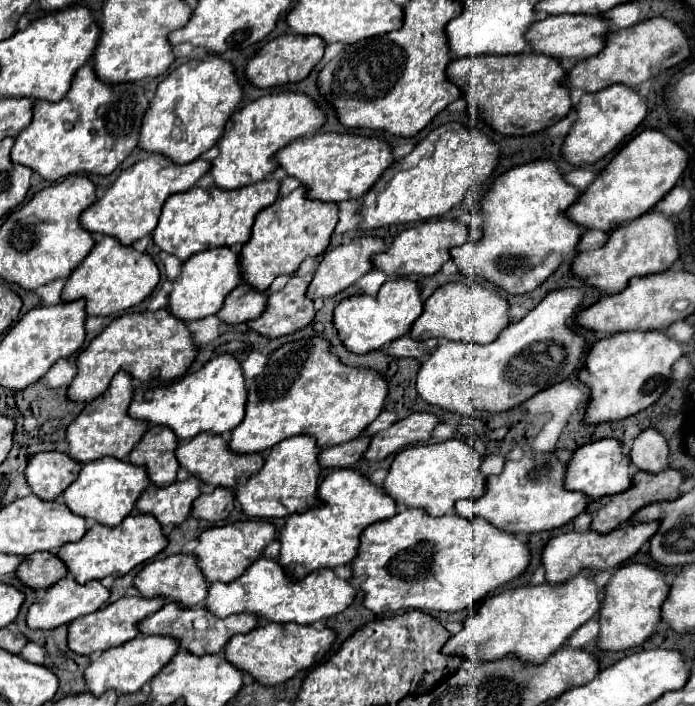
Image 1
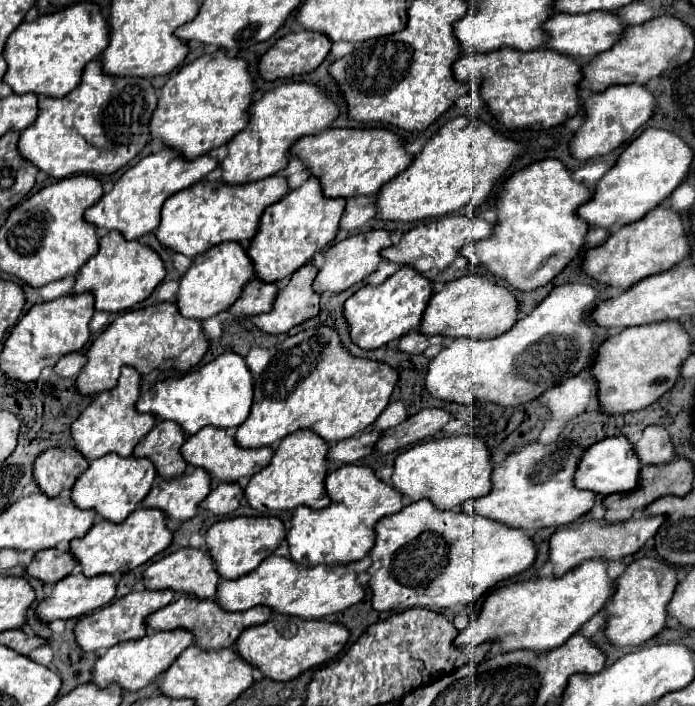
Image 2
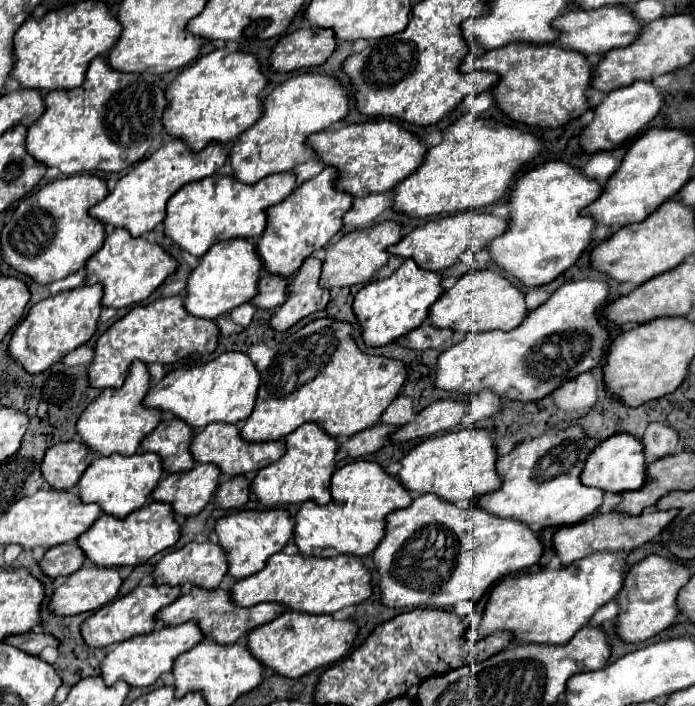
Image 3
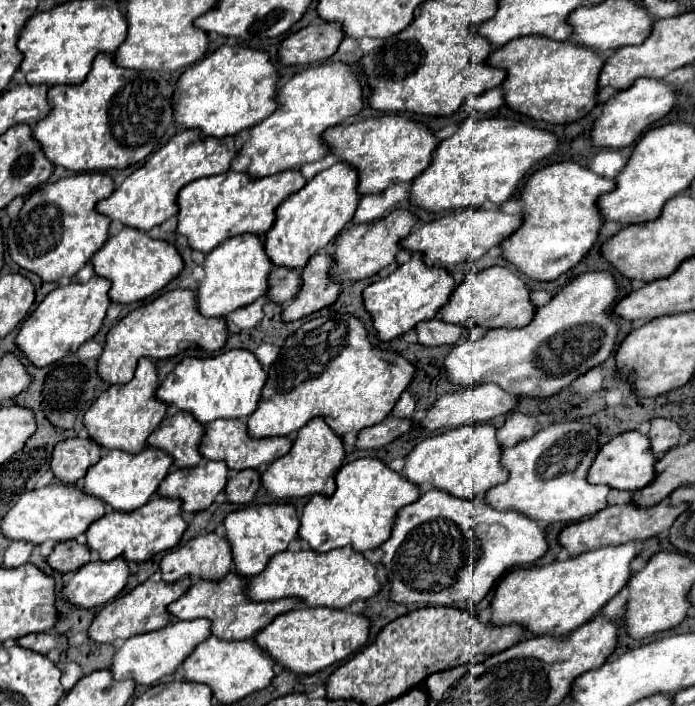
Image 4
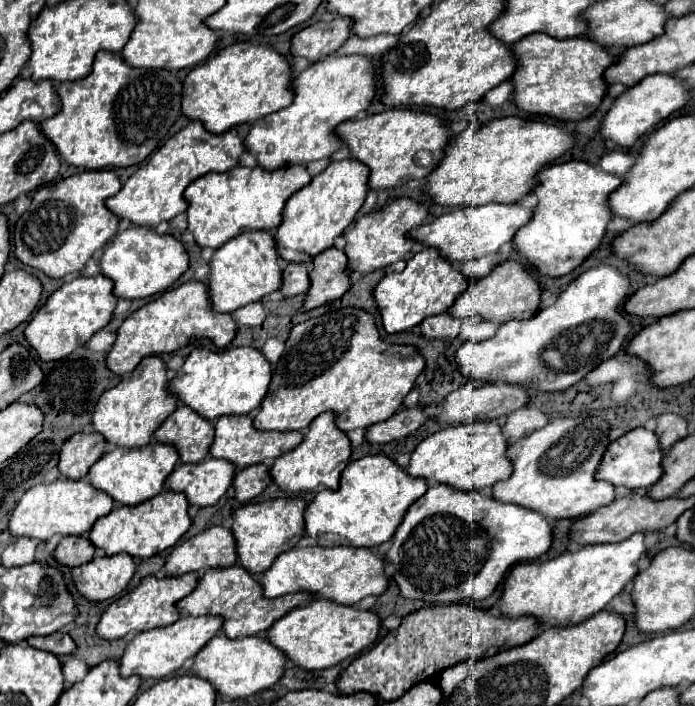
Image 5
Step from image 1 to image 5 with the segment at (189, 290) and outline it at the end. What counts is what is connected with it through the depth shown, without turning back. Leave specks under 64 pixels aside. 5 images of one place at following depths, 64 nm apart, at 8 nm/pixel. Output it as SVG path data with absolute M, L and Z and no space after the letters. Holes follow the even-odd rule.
M244 232L228 240L224 246L220 246L212 260L210 260L210 276L208 276L208 296L210 296L210 308L214 312L234 312L250 302L258 302L262 296L274 292L280 288L280 256L276 254L276 244L270 232Z

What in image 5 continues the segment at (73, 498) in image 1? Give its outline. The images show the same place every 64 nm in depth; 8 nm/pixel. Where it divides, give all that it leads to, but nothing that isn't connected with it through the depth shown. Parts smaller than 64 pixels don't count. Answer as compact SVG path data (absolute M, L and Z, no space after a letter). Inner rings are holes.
M150 442L146 448L112 448L90 468L88 482L122 506L138 506L164 490L162 484L174 470L176 462L178 458L174 456L174 448L168 444Z

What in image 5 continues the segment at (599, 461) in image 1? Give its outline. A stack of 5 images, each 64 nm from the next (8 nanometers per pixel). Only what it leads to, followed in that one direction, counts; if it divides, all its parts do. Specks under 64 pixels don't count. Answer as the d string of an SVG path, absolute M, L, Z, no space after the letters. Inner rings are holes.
M636 428L636 430L626 432L622 438L614 440L606 448L594 478L606 480L614 486L626 486L630 490L638 490L638 488L644 490L644 488L650 488L652 484L656 484L656 480L660 480L662 456L664 456L664 452L658 448L658 438L654 436L654 432L644 430L644 428Z

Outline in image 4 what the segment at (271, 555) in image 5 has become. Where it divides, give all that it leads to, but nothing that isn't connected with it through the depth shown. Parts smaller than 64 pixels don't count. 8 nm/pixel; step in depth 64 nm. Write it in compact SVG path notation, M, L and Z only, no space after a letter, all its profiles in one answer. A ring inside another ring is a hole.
M260 504L260 506L246 506L242 510L230 512L224 518L226 540L232 550L234 572L244 578L252 578L260 574L268 560L286 550L288 544L298 536L298 514L296 508L290 504Z

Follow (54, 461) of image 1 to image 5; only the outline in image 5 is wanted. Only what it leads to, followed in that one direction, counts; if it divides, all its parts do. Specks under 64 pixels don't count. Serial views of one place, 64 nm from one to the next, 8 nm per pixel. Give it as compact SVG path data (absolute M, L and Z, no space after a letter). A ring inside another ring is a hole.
M98 432L90 434L74 434L66 440L58 452L58 470L64 478L82 480L86 478L90 466L106 452L108 444L98 436Z

